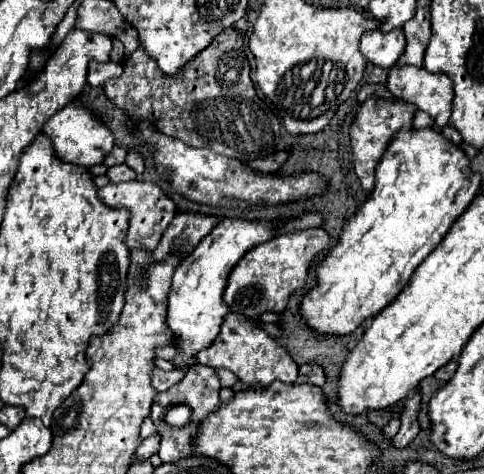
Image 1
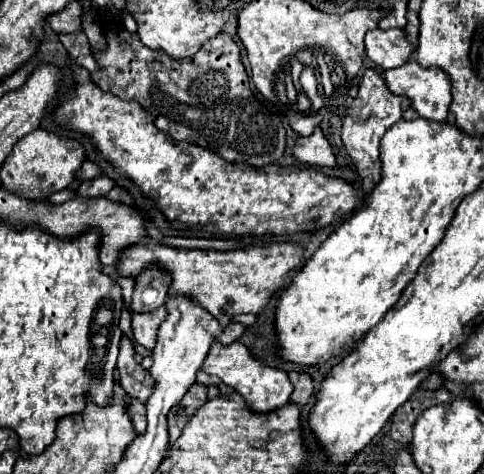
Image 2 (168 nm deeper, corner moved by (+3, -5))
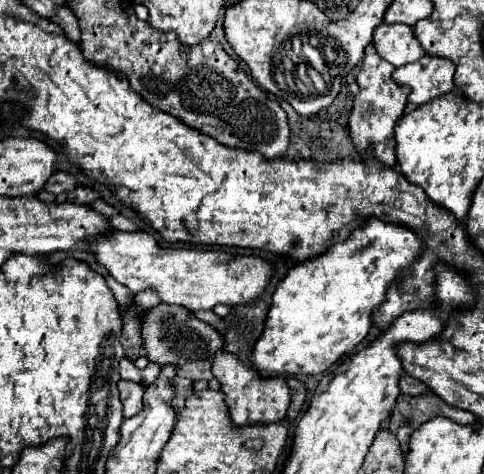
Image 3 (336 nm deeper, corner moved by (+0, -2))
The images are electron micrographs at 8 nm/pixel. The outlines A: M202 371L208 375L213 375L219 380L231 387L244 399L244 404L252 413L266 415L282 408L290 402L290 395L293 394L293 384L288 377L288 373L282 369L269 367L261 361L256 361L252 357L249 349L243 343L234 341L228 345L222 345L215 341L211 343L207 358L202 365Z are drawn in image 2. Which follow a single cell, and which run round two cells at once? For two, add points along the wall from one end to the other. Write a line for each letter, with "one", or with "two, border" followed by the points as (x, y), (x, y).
A: one

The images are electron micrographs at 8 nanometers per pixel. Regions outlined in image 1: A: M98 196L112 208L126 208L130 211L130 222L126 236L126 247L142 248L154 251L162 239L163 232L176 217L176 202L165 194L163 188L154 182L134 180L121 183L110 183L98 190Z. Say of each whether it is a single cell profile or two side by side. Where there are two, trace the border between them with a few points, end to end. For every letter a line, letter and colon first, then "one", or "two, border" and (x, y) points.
A: one

